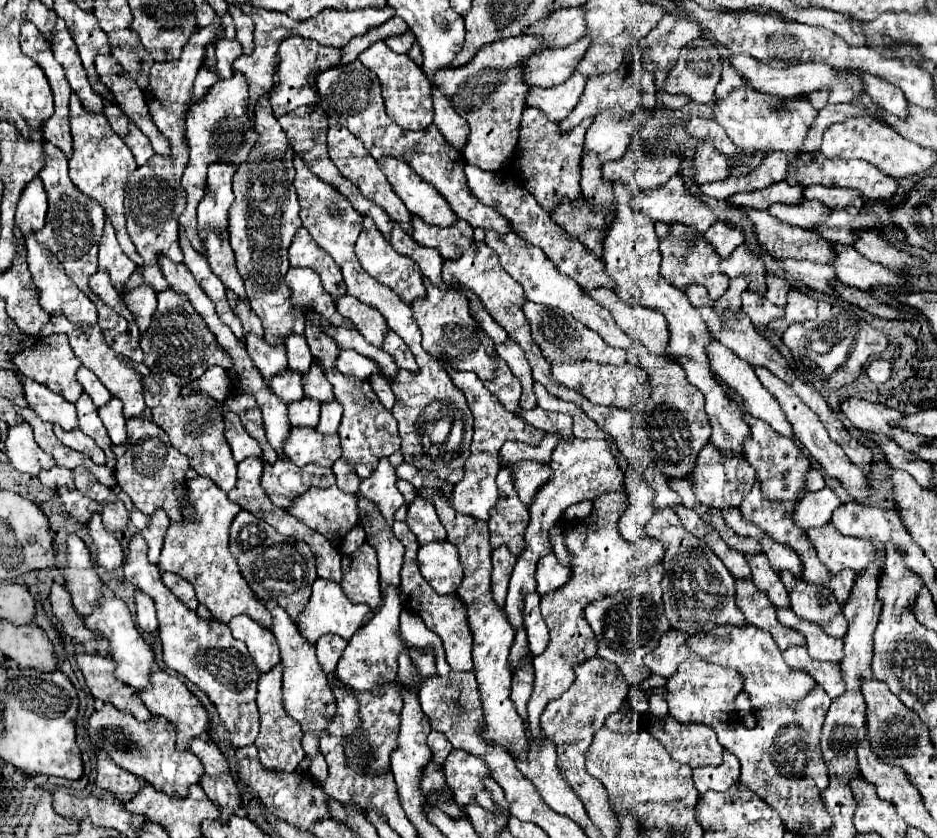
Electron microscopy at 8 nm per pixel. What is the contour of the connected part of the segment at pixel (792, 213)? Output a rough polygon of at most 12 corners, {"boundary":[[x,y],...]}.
{"boundary":[[817,201],[771,205],[769,215],[803,229],[815,227],[829,209]]}

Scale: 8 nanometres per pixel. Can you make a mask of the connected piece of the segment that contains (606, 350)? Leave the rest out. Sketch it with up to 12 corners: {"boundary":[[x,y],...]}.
{"boundary":[[523,305],[547,361],[625,365],[625,351],[555,307]]}

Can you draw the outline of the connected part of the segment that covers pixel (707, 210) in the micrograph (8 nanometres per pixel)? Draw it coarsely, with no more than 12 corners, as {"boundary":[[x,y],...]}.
{"boundary":[[681,175],[647,191],[635,209],[653,223],[707,231],[713,209]]}

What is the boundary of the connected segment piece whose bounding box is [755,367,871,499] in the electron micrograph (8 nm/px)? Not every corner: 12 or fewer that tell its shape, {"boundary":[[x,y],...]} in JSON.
{"boundary":[[759,381],[779,401],[795,439],[851,497],[869,497],[863,471],[785,381]]}

